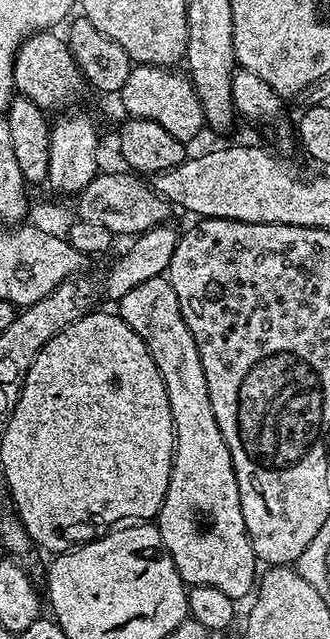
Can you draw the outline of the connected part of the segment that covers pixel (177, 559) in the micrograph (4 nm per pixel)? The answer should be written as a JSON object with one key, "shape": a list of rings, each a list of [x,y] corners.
{"shape":[[[155,277],[146,279],[146,283],[138,283],[134,291],[119,298],[118,305],[120,305],[118,316],[146,343],[166,383],[170,411],[174,415],[176,457],[172,461],[170,487],[166,491],[166,499],[158,514],[162,543],[185,586],[218,587],[218,591],[233,599],[244,597],[248,592],[249,596],[258,581],[258,572],[256,573],[258,562],[248,538],[246,523],[242,519],[240,492],[234,475],[232,456],[226,447],[226,439],[222,439],[218,419],[214,419],[214,407],[210,407],[210,391],[206,387],[202,359],[198,359],[198,347],[194,343],[194,335],[190,327],[186,327],[186,319],[182,319],[182,311],[178,307],[178,295],[174,295],[174,287],[164,277]]]}

